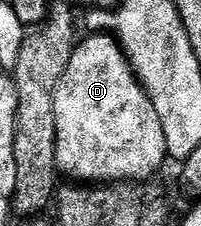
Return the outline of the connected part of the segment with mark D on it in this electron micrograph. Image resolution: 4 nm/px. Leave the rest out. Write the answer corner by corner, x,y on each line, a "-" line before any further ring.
94,34
89,37
90,44
79,43
75,47
74,52
70,55
64,74
60,78
60,82
54,88
54,110
52,113
52,144
54,140
54,164
66,176
71,176
71,181
85,182
90,186
105,186
108,184
120,184
123,182
146,182
158,172
158,167
165,160
168,160
166,151
166,139
164,138
164,130
162,123
158,120
156,110
152,106
149,99
146,97
146,92
143,91
142,85
138,83
134,74
130,71
126,57
122,55
122,49
109,35

